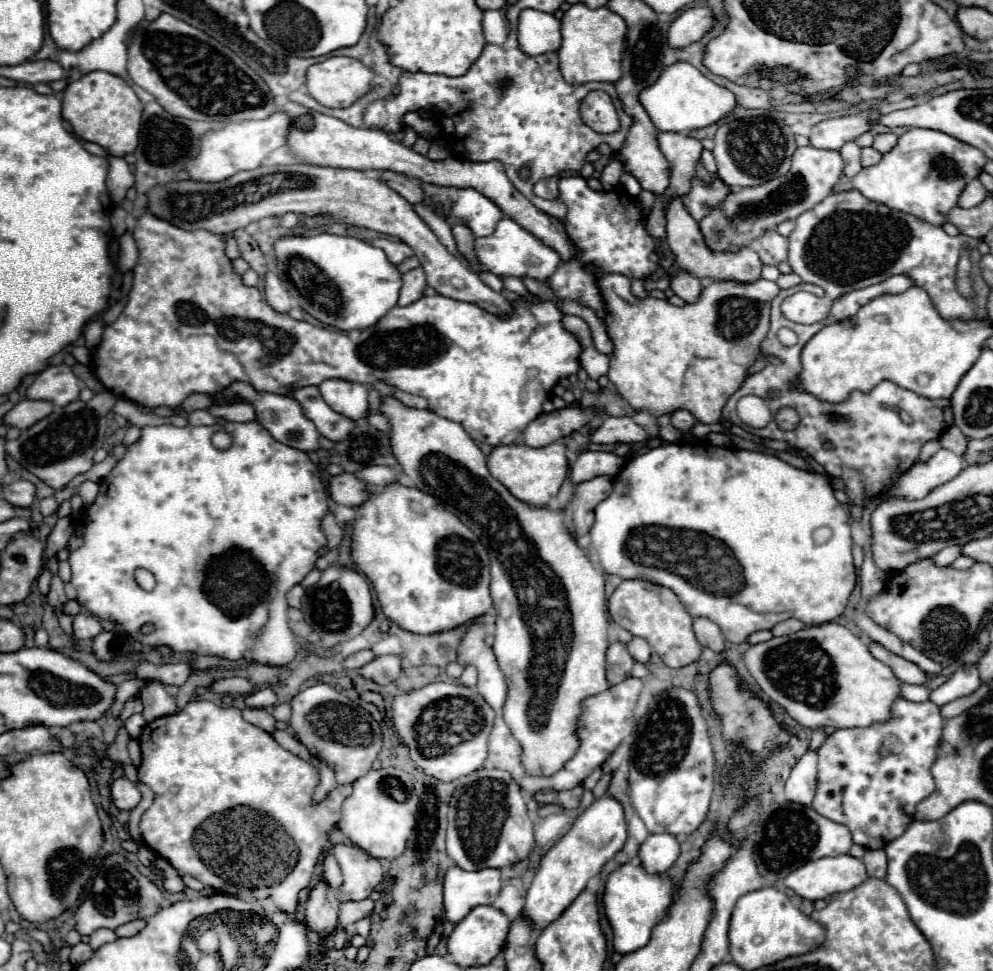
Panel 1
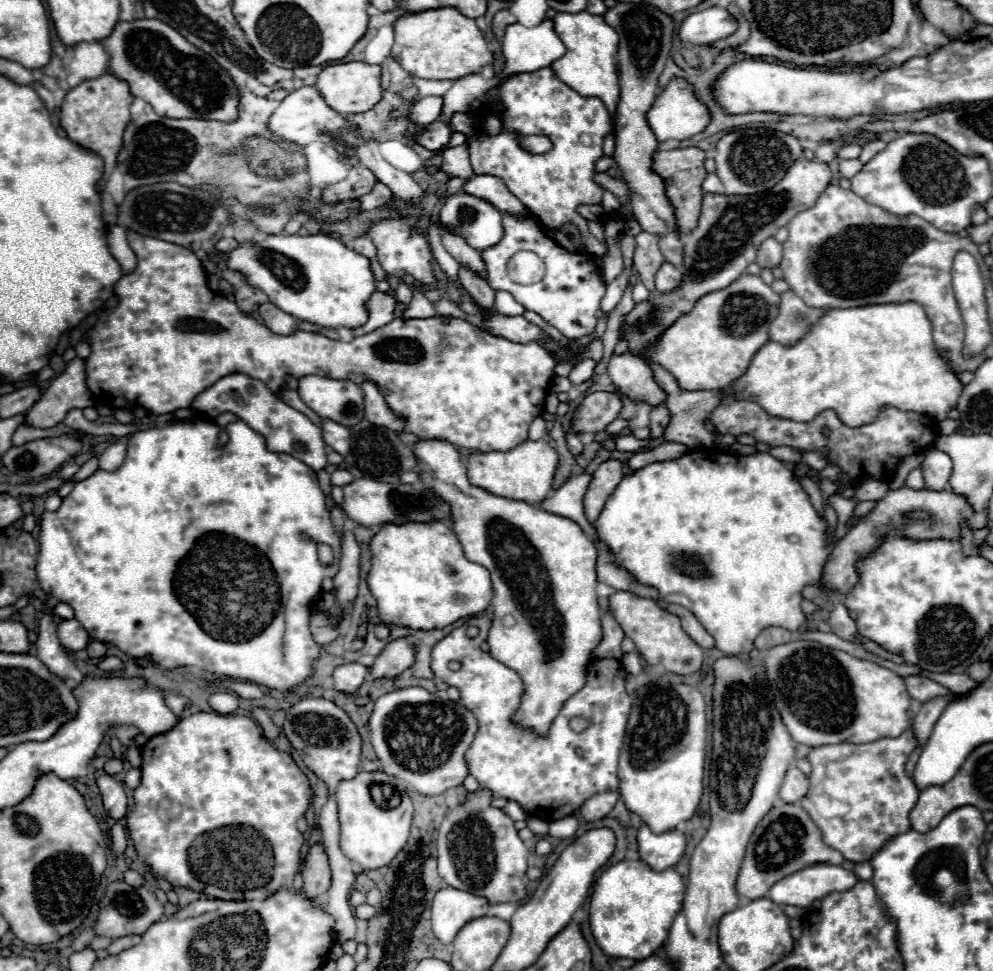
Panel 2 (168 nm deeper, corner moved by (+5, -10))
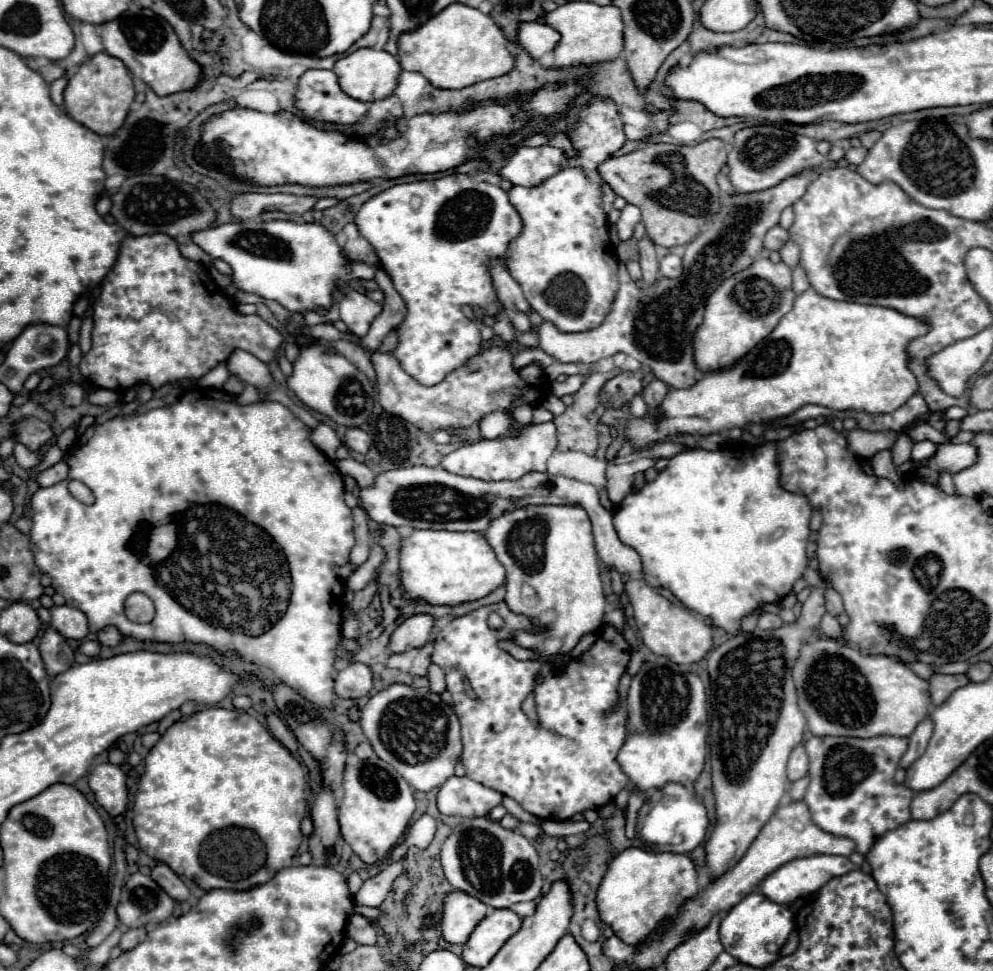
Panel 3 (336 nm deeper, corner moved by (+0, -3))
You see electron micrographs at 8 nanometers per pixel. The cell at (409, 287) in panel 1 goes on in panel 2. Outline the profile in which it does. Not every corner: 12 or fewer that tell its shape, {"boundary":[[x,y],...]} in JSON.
{"boundary":[[374,292],[368,298],[368,322],[350,330],[368,334],[394,320],[392,294]]}

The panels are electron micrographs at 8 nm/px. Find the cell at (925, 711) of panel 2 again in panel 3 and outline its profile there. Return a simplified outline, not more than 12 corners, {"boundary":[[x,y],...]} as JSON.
{"boundary":[[925,717],[909,737],[901,767],[921,757],[931,735],[931,717]]}

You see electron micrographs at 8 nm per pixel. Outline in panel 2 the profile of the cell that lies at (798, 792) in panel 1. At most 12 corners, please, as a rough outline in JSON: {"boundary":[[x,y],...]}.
{"boundary":[[792,766],[780,796],[792,804],[806,796],[808,778]]}

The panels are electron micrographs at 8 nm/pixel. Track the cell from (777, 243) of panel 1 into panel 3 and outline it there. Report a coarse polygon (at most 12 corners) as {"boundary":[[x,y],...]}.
{"boundary":[[783,227],[769,229],[763,247],[779,251],[789,241]]}

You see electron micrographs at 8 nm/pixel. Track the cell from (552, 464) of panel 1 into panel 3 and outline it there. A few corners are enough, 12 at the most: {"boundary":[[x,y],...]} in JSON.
{"boundary":[[555,423],[467,443],[441,461],[481,481],[545,473]]}

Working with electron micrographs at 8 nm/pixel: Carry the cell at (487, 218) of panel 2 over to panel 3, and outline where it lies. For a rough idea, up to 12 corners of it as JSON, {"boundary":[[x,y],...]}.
{"boundary":[[453,173],[355,223],[409,309],[395,357],[435,385],[481,349],[483,269],[521,217]]}

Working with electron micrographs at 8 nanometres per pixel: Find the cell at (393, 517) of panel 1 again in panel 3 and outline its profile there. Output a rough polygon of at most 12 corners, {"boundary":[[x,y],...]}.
{"boundary":[[481,533],[401,539],[403,597],[461,605],[505,581]]}

